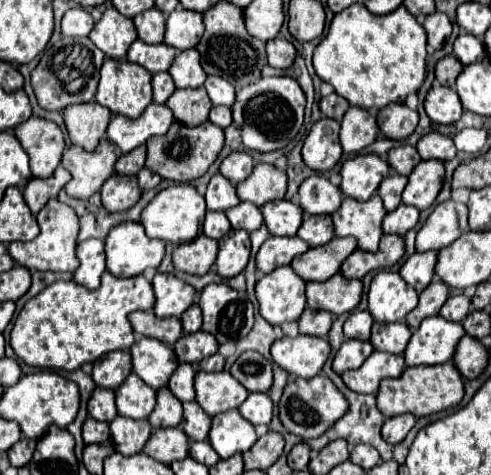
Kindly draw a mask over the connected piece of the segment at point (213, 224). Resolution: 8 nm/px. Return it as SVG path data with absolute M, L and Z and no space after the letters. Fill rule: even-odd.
M208 212L206 220L204 220L204 234L208 238L220 240L222 236L226 236L230 232L230 222L226 218L224 212Z

